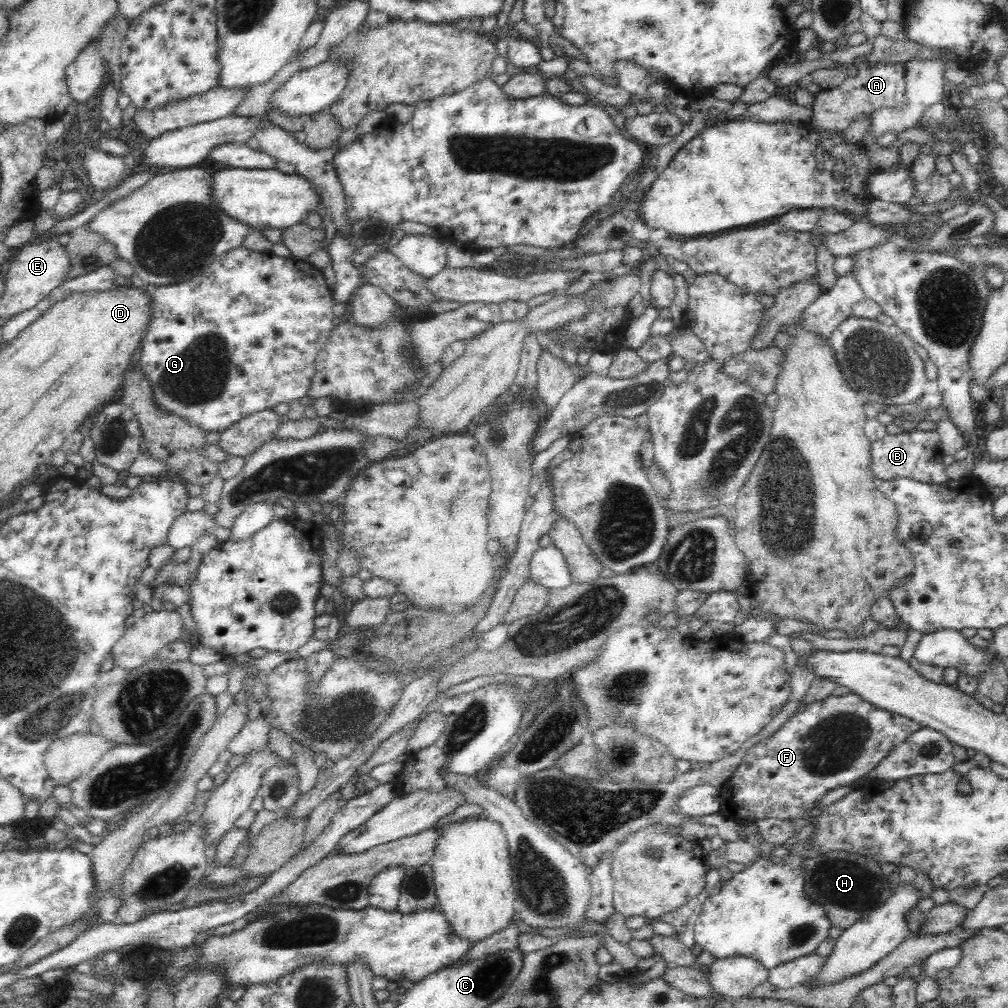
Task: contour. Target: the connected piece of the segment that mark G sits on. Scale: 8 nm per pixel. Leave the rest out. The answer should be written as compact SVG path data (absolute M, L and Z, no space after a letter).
M244 247L223 252L220 256L212 259L208 269L199 272L197 276L184 280L184 282L154 287L152 300L150 300L150 307L152 307L150 324L148 324L148 330L142 340L139 364L141 372L149 380L155 405L159 406L166 414L175 414L206 433L220 433L250 414L256 414L256 412L268 410L268 408L284 409L292 400L299 400L307 396L307 390L310 388L315 373L318 352L322 350L330 336L331 329L335 327L332 325L332 318L335 316L332 313L332 304L332 289L326 285L322 270L316 269L306 260L298 261L292 256L290 258L274 256L270 251L257 253Z

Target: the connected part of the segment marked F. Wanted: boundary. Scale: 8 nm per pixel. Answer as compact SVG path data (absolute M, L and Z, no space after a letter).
M856 693L843 696L828 695L821 701L808 703L790 717L774 734L760 740L756 745L747 746L747 754L734 774L720 787L721 808L719 814L737 824L750 824L754 820L780 818L798 820L804 818L812 806L830 790L852 785L869 772L896 746L906 742L920 724L866 702Z

